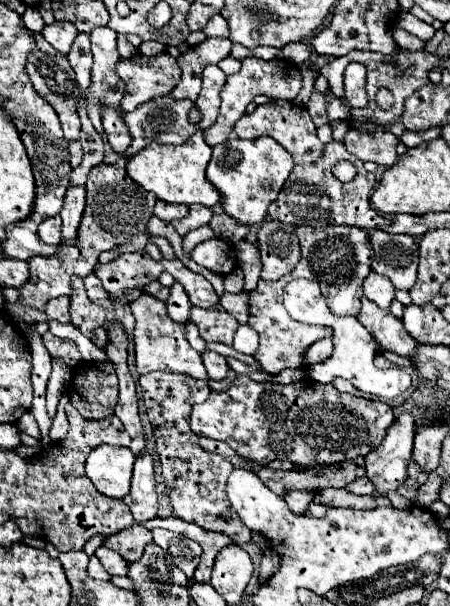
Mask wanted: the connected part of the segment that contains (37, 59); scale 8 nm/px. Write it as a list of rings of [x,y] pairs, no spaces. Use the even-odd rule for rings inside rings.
[[[41,50],[29,54],[27,60],[27,74],[31,78],[33,88],[55,108],[59,120],[61,120],[61,128],[65,132],[65,140],[79,140],[81,134],[81,126],[79,126],[79,116],[77,116],[77,104],[81,100],[81,90],[77,88],[77,80],[73,76],[73,68],[69,66],[69,62],[65,58],[57,58],[51,54],[45,54]]]

